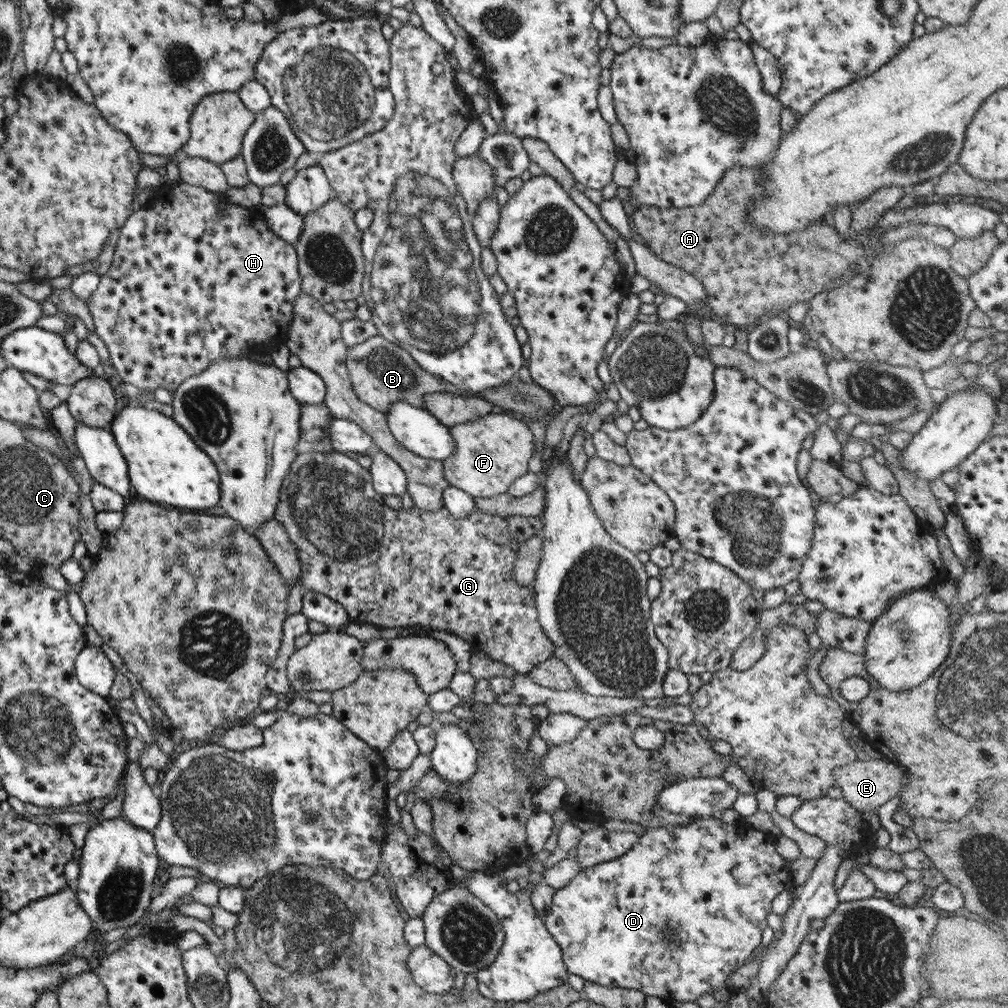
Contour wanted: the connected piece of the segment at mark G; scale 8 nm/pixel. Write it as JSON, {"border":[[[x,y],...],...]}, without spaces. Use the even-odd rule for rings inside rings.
{"border":[[[334,451],[328,454],[307,452],[307,454],[296,455],[286,476],[283,478],[278,497],[279,502],[276,504],[273,517],[279,522],[278,524],[281,524],[289,541],[294,544],[297,550],[296,554],[300,560],[300,571],[302,572],[301,590],[303,590],[303,594],[318,592],[337,601],[345,609],[345,613],[347,613],[347,617],[351,622],[367,622],[379,629],[419,625],[424,630],[430,628],[437,631],[444,630],[455,634],[461,640],[465,640],[470,645],[472,653],[484,652],[491,660],[503,662],[503,664],[516,671],[518,675],[526,675],[536,664],[543,662],[552,655],[554,646],[547,636],[542,634],[531,588],[523,586],[521,589],[513,578],[513,563],[517,552],[509,547],[511,540],[506,532],[505,520],[501,517],[483,513],[477,507],[474,507],[463,518],[451,516],[445,507],[441,507],[435,512],[419,510],[414,506],[409,510],[403,508],[393,510],[386,506],[381,495],[373,490],[368,470],[357,464],[355,456],[335,453]]]}

